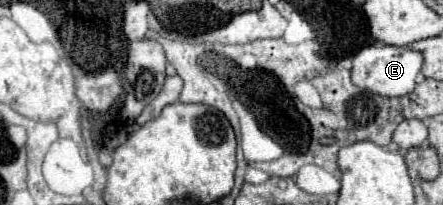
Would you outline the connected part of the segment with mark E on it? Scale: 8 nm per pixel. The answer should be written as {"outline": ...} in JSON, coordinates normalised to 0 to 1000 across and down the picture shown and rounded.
{"outline":[[[844,210],[822,229],[799,268],[799,327],[795,327],[795,395],[799,415],[844,444],[862,473],[912,473],[935,444],[939,376],[953,337],[957,268],[948,249],[935,249],[926,229],[889,229],[871,210]]]}

